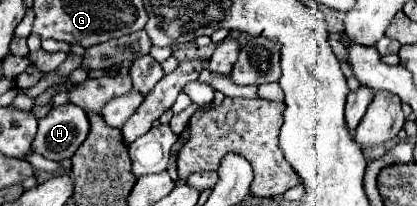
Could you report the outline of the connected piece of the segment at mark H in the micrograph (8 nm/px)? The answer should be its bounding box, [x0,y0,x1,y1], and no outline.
[34,103,88,171]

